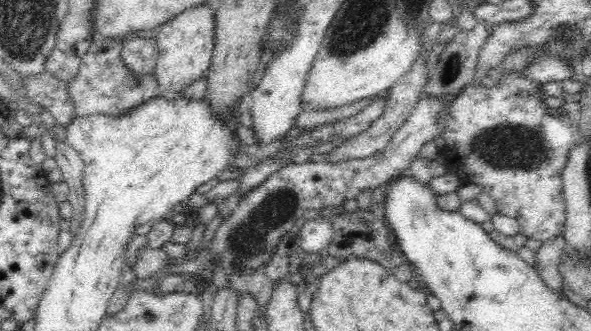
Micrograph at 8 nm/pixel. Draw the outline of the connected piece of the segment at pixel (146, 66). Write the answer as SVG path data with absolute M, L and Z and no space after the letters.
M135 37L122 43L121 62L131 74L153 76L157 57L158 45L155 38Z

